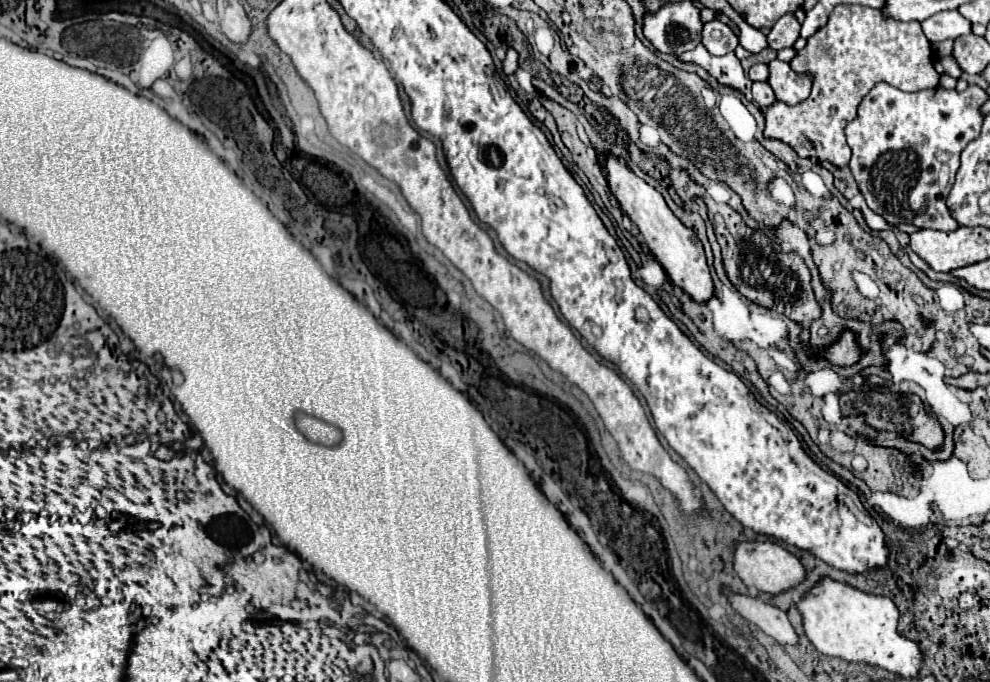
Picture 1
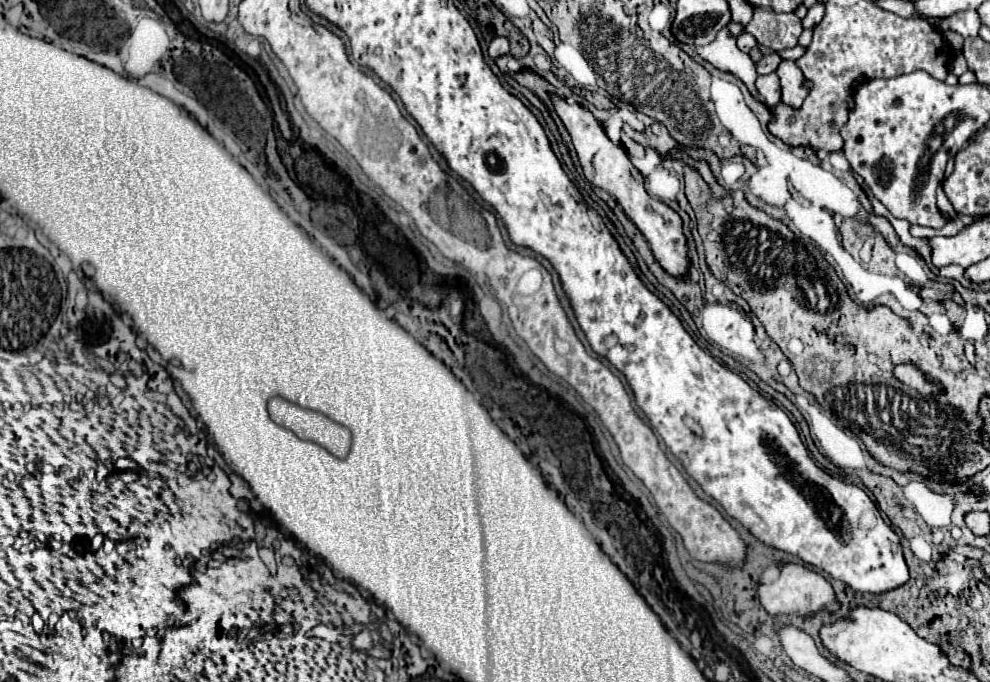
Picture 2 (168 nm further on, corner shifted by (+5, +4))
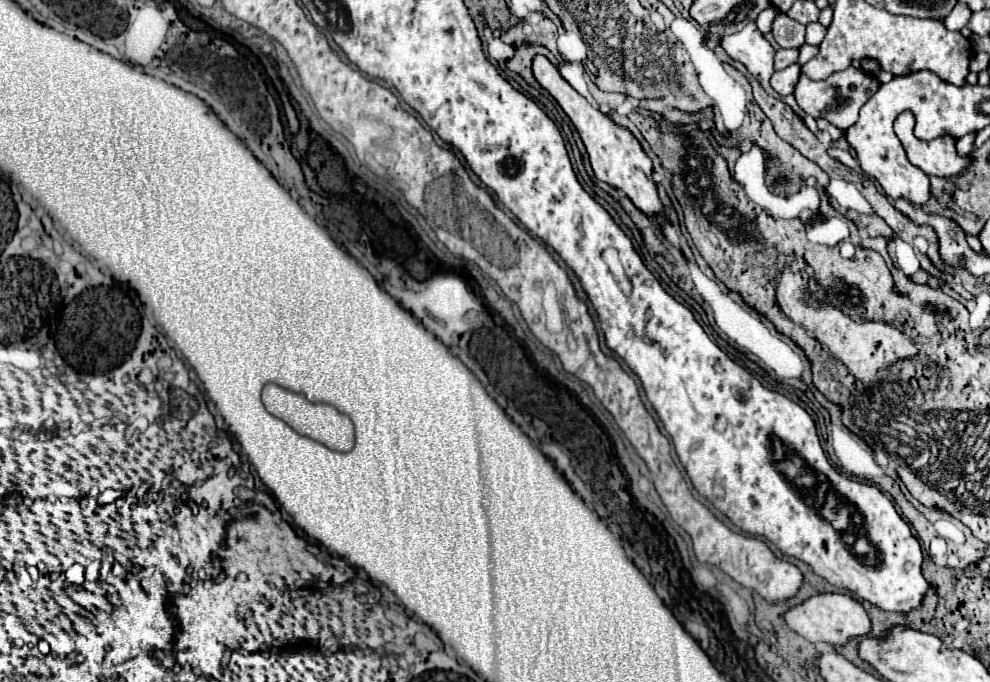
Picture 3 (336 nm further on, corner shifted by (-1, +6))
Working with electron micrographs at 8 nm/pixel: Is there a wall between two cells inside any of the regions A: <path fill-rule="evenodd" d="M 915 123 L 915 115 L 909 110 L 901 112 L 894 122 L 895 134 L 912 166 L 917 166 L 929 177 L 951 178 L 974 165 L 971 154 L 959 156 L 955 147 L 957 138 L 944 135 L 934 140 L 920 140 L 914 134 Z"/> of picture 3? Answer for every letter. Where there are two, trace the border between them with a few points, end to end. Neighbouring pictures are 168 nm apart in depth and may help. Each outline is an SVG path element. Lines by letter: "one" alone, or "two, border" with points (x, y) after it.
A: one

